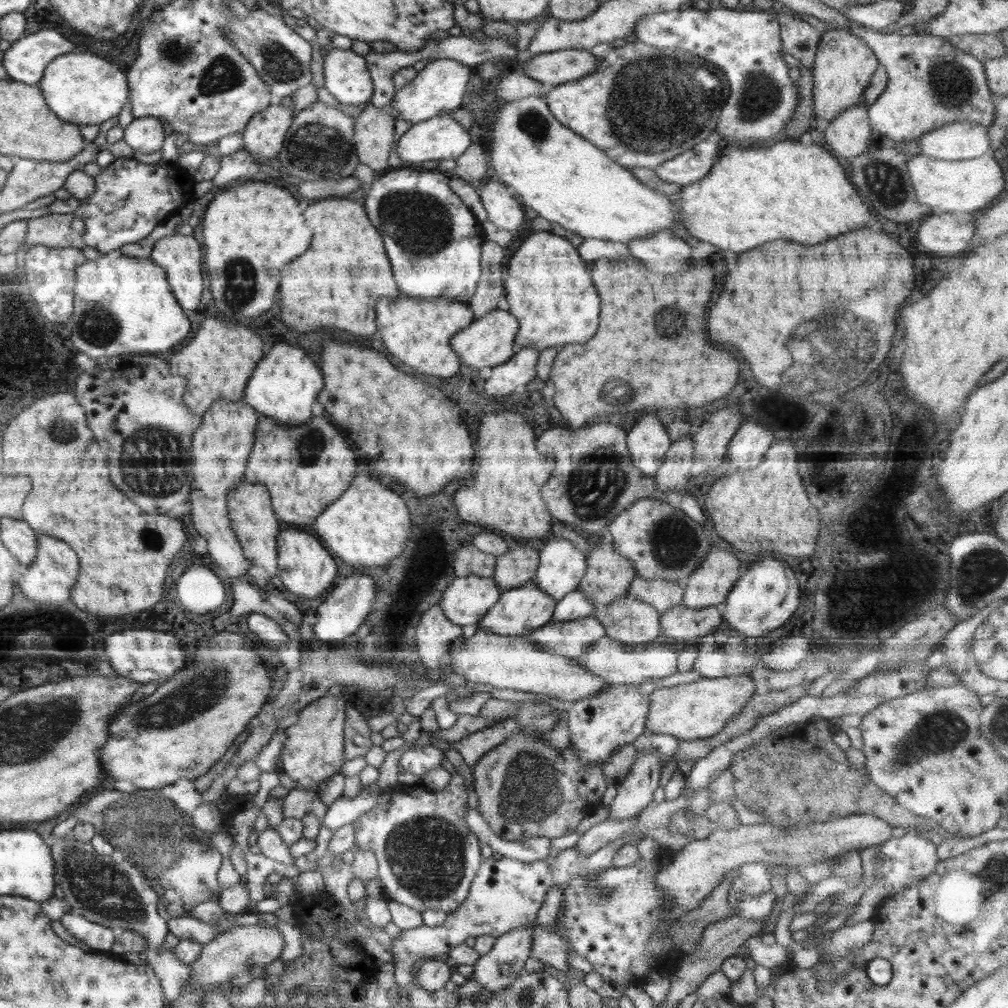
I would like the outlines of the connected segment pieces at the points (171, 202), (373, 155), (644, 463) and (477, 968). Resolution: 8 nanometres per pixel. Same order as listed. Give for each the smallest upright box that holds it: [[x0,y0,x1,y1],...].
[[72,155,195,253],[353,103,395,171],[627,416,671,477],[473,926,534,991]]

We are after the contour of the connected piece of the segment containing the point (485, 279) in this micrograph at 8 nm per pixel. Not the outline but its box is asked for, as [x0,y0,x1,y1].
[468,239,510,317]

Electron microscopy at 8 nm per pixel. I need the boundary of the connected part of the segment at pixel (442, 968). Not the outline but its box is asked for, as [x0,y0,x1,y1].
[414,957,453,992]

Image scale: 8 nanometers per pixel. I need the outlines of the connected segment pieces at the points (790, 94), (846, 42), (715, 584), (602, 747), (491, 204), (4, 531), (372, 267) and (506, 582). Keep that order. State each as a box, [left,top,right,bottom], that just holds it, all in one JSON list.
[[632,5,798,146],[812,28,878,122],[681,546,740,608],[568,680,658,768],[477,178,524,230],[1,517,38,567],[282,200,400,338],[493,544,539,592]]

